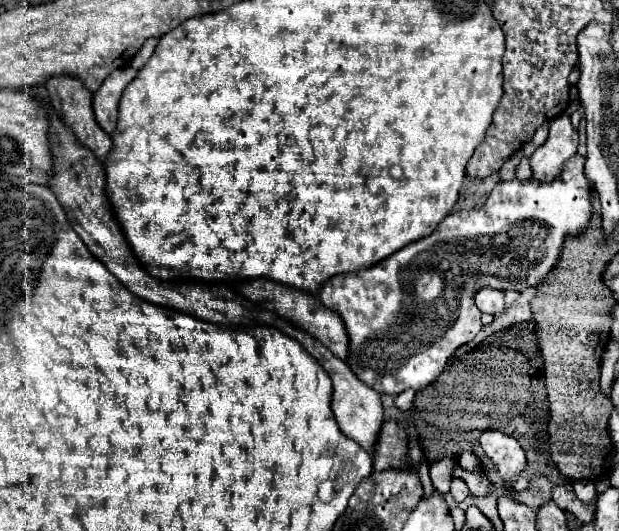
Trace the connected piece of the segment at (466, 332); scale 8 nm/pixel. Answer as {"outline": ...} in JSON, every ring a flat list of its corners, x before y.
{"outline":[[575,155,565,165,561,177,551,183,539,183,535,179,497,183,481,209,449,213,429,237,409,243,373,267,331,277,321,287,319,297,325,307,343,317,351,339,351,371,383,395,399,395,409,387,417,391,435,381,453,351,475,339,481,331,481,311,473,301,475,293,483,287,503,291,539,287,557,267,567,237,579,237,589,227,591,187,583,175,583,165,585,157]]}

